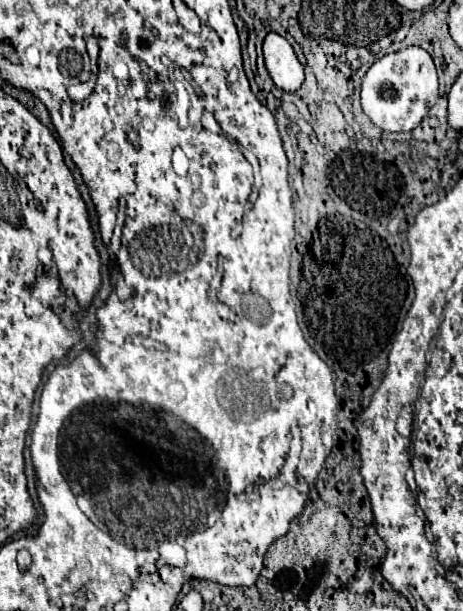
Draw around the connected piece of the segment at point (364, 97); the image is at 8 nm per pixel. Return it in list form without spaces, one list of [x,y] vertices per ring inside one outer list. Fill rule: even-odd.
[[[407,47],[389,53],[371,65],[361,85],[361,105],[369,119],[383,131],[415,129],[437,103],[439,83],[431,55],[421,47]]]

